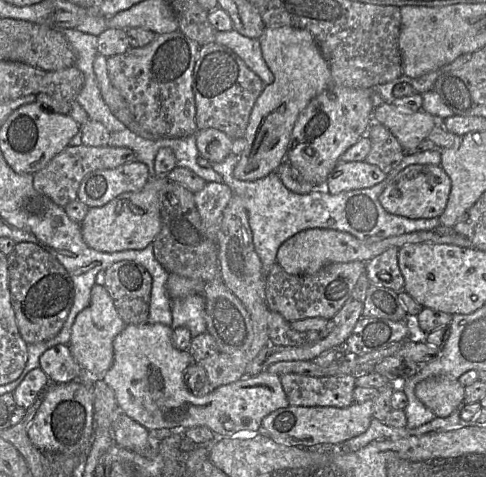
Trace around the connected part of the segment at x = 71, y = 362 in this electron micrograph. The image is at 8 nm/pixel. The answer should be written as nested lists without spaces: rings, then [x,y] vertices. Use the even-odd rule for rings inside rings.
[[[58,344],[47,349],[39,359],[40,368],[47,374],[50,383],[66,383],[79,379],[83,369],[73,357],[70,347],[65,344]]]

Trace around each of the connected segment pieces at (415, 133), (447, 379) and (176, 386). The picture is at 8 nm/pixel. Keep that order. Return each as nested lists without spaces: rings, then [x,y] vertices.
[[[382,103],[377,106],[374,110],[373,122],[379,122],[384,125],[397,138],[405,152],[417,148],[422,140],[428,138],[434,127],[440,124],[440,120],[437,117],[422,109],[416,112],[405,111],[392,103]]]
[[[436,375],[418,383],[415,392],[437,417],[445,418],[463,403],[465,387],[451,375]]]
[[[161,323],[127,324],[113,341],[113,364],[102,378],[114,391],[117,403],[125,414],[147,430],[181,428],[185,432],[188,428],[206,426],[220,436],[250,433],[249,431],[260,432],[262,421],[267,415],[289,406],[281,377],[267,371],[220,386],[202,397],[194,396],[184,382],[184,372],[193,363],[193,357],[189,351],[175,348],[172,331],[170,326]]]

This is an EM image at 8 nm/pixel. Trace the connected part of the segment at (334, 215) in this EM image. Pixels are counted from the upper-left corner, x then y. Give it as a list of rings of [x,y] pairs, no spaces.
[[[427,150],[418,153],[406,153],[401,163],[387,178],[371,188],[355,189],[336,195],[330,194],[324,187],[308,194],[298,194],[288,189],[276,172],[264,178],[244,181],[234,177],[239,155],[230,153],[224,161],[211,163],[212,169],[223,178],[233,194],[238,195],[248,213],[249,225],[253,235],[255,251],[261,259],[263,272],[267,276],[274,263],[280,245],[293,235],[310,228],[327,228],[348,232],[362,241],[378,241],[392,236],[416,231],[430,231],[440,225],[436,218],[410,219],[387,212],[379,202],[379,196],[385,187],[403,169],[413,164],[440,165],[441,150]]]

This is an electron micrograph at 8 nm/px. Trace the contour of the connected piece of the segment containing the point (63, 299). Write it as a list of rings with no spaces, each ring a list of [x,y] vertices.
[[[32,242],[17,243],[7,255],[11,304],[20,334],[27,344],[54,338],[63,328],[76,298],[74,280],[50,252]]]

